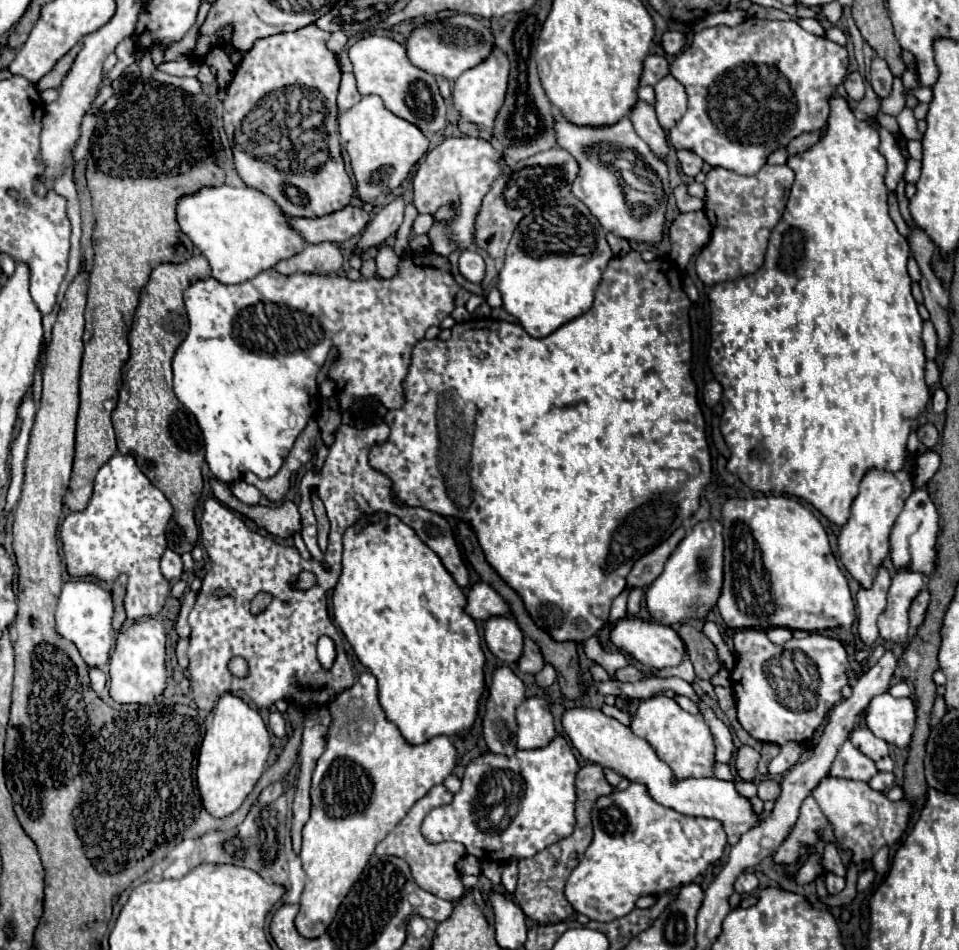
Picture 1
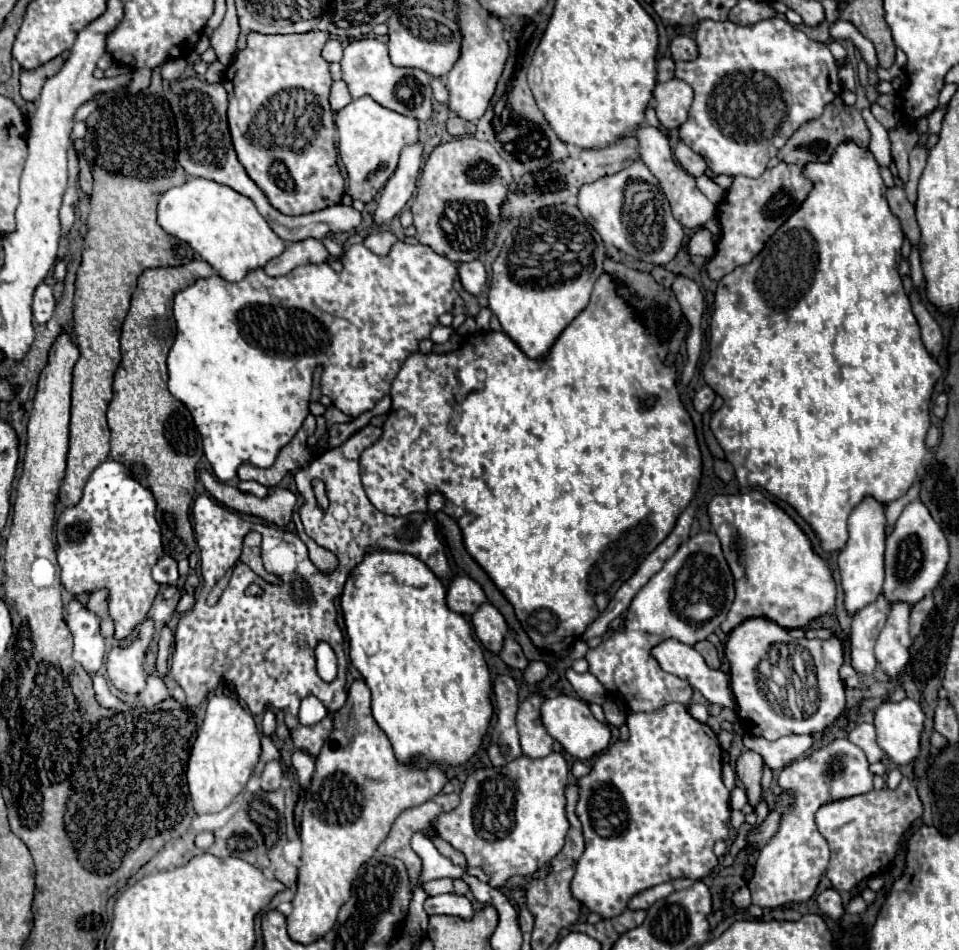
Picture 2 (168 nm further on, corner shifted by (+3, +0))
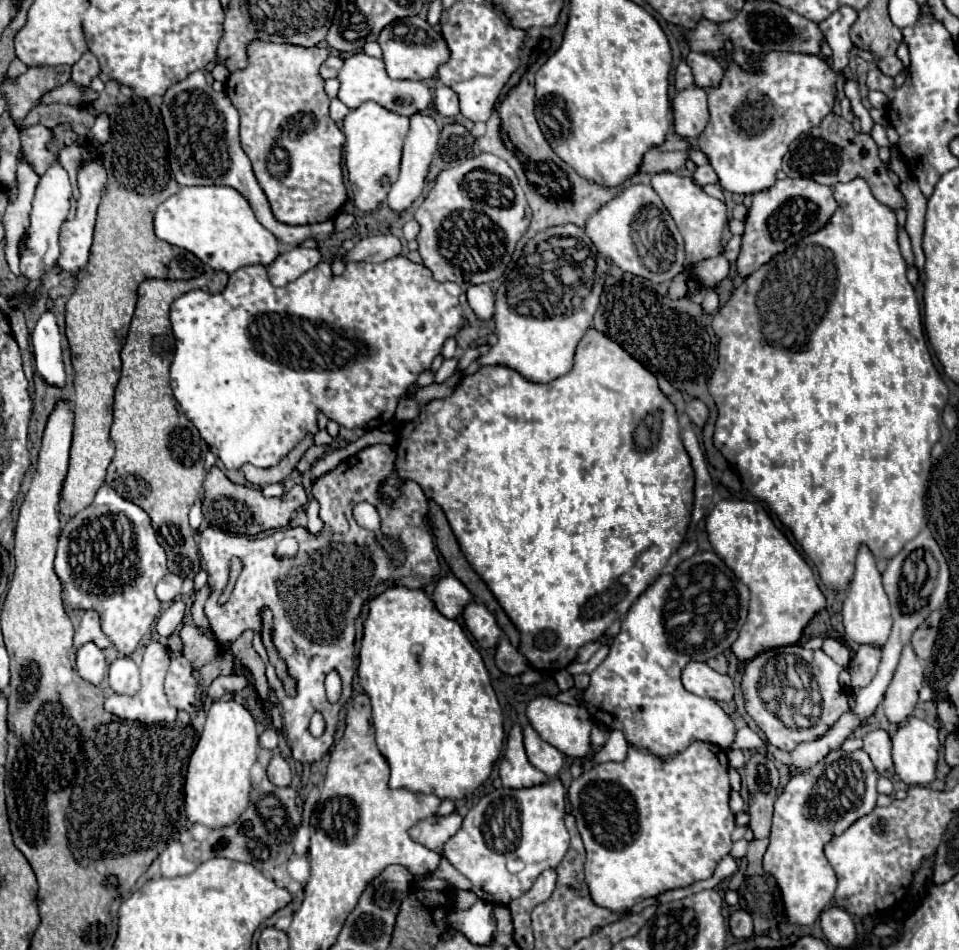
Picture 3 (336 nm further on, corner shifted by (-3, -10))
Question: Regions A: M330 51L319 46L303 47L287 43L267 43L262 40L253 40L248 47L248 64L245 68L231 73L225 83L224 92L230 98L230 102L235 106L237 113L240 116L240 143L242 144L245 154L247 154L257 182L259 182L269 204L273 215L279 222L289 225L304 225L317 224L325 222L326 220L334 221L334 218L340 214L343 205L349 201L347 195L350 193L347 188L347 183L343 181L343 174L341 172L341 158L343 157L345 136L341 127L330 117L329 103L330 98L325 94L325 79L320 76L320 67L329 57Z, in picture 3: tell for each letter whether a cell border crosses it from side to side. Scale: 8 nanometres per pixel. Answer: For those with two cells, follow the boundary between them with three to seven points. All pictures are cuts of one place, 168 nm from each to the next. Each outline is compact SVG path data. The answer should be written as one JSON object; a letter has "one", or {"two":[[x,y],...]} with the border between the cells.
{"A":"one"}

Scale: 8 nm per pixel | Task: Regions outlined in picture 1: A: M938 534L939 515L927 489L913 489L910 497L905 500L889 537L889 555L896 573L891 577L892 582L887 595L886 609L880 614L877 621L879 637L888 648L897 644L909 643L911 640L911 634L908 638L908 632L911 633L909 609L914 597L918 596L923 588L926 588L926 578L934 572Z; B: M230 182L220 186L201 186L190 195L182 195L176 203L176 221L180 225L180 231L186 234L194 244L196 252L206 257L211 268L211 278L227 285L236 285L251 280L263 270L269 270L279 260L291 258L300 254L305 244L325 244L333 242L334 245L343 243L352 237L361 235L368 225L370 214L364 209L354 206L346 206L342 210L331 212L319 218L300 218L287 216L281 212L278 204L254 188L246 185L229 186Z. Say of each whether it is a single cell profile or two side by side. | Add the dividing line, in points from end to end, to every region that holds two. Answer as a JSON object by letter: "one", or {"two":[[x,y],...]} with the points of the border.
{"A":{"two":[[896,571],[898,569],[907,569],[921,573],[926,577]]},"B":{"two":[[286,215],[287,223],[307,242]]}}

